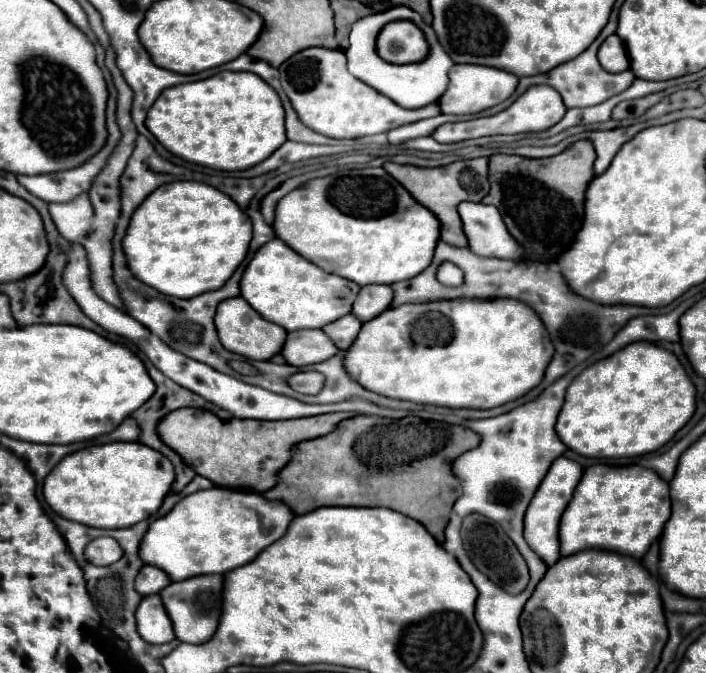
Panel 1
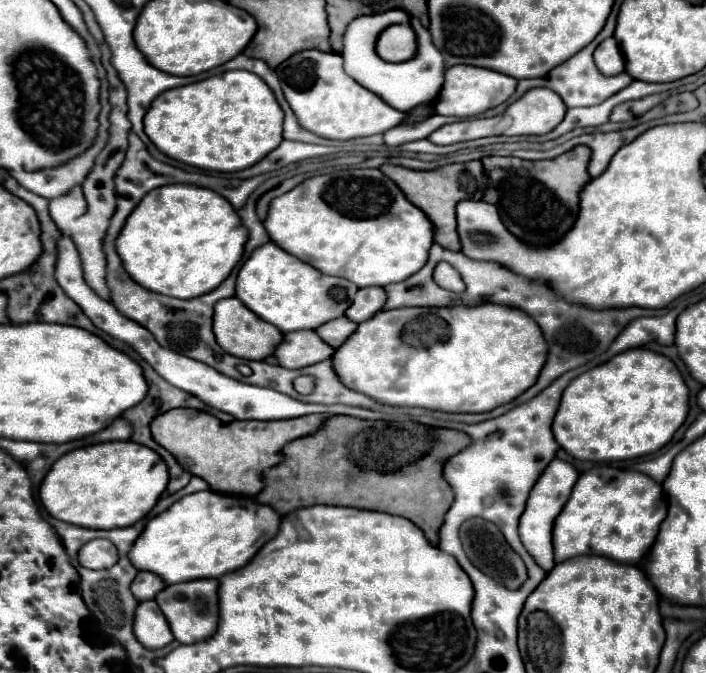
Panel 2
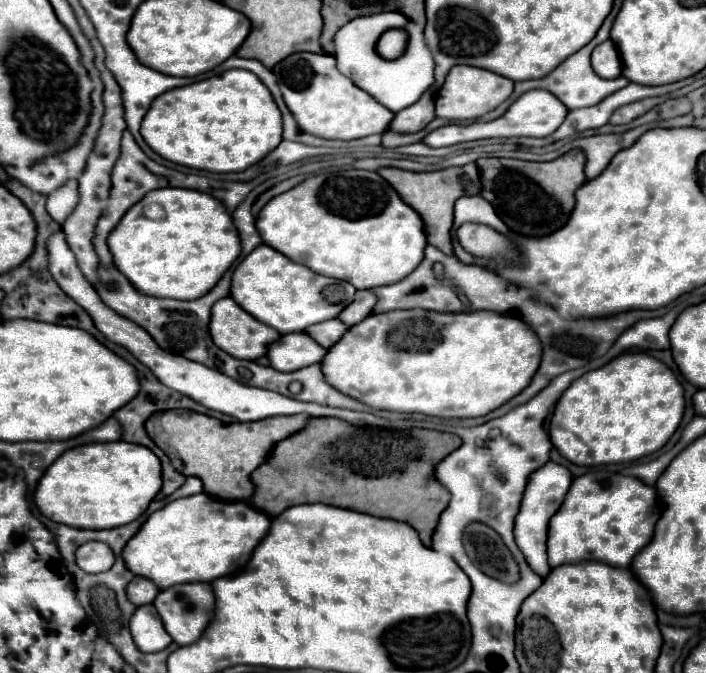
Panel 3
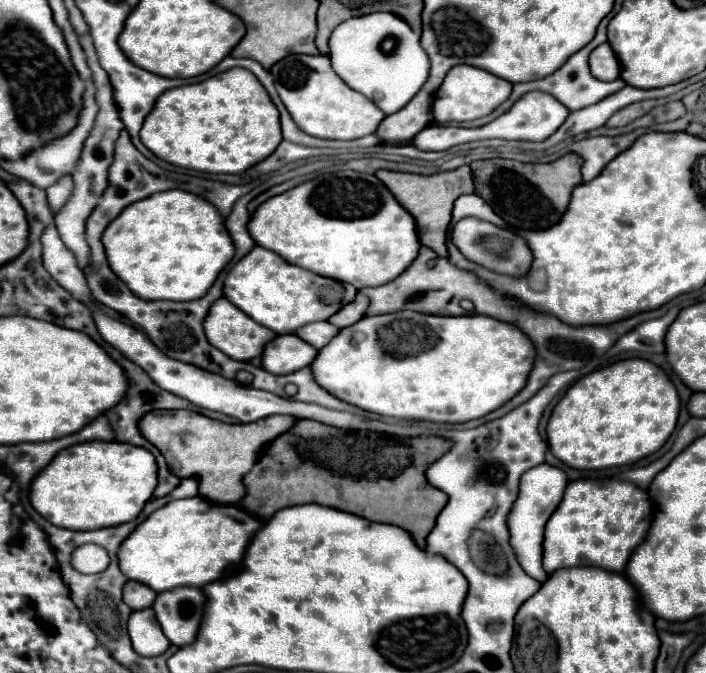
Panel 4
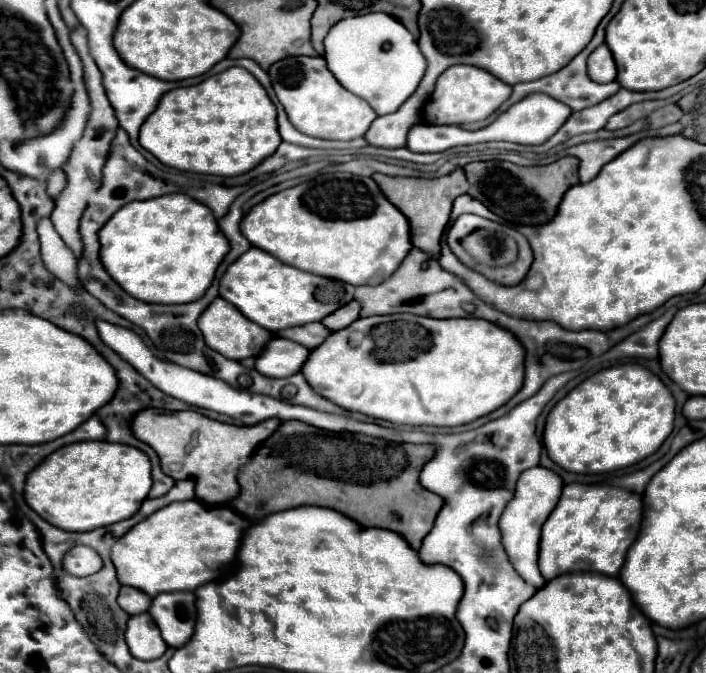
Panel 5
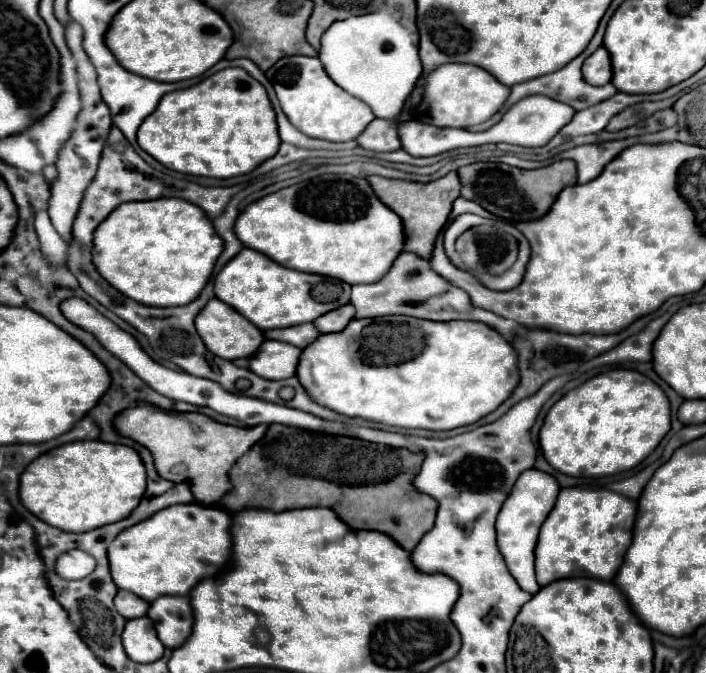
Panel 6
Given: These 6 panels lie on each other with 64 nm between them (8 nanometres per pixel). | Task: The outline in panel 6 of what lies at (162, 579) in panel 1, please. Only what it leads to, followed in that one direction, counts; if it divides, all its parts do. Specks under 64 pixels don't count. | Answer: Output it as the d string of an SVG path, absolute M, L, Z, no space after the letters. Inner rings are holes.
M120 590L114 598L114 606L116 606L120 616L124 616L126 620L134 620L134 618L142 618L148 612L150 604L144 602L142 598L136 598L134 594Z

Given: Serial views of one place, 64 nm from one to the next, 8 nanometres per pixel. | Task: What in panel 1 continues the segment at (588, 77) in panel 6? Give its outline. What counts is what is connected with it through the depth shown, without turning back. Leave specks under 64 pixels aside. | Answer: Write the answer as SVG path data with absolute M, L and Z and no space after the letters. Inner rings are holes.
M616 34L608 36L600 50L598 50L598 62L600 66L606 70L606 72L624 72L628 70L628 56L626 56L626 50L624 50L624 44L620 42L620 38Z

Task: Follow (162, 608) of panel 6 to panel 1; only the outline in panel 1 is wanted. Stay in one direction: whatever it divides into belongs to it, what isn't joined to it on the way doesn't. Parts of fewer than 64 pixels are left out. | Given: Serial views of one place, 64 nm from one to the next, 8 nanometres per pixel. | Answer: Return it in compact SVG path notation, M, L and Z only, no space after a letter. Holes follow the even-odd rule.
M206 574L182 582L172 582L160 592L160 598L172 620L176 638L188 644L202 644L208 638L212 638L212 634L218 628L218 618L222 610L222 576Z

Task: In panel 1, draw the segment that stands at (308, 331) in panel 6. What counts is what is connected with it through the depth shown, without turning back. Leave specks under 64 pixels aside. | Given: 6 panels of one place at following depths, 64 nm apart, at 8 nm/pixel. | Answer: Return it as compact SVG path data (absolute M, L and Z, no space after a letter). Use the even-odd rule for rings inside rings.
M348 314L348 316L344 316L344 318L340 318L340 320L324 326L322 330L336 344L336 348L346 350L354 342L360 326L362 326L360 320L356 316L352 316L352 314Z

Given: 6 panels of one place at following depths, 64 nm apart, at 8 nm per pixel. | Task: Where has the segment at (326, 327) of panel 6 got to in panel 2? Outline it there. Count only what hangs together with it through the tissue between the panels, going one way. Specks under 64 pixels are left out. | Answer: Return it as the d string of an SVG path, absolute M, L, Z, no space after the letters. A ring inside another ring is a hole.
M360 288L356 292L356 298L352 302L352 306L344 312L344 316L356 324L372 318L380 306L384 304L384 290L382 288Z

